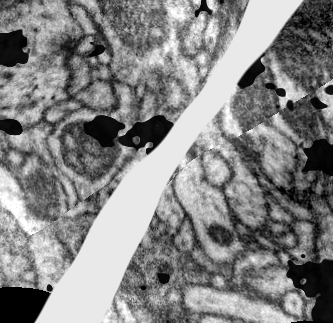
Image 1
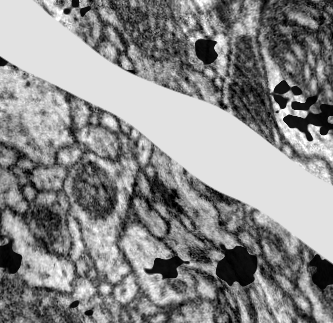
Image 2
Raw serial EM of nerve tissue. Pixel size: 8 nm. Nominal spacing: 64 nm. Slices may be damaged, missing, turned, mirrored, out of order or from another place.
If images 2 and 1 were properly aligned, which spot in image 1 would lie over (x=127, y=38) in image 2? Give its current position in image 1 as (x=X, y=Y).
(x=110, y=33)

